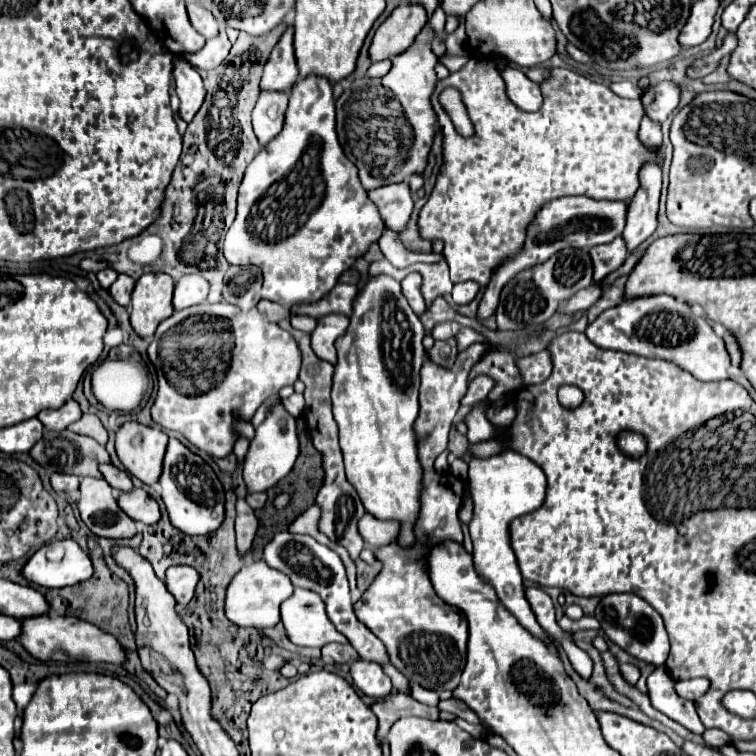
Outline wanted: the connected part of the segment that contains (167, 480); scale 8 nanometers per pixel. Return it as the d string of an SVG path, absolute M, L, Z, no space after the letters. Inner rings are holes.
M169 439L163 475L159 479L161 497L167 505L171 523L187 535L207 535L217 531L225 519L225 491L213 469L177 439Z

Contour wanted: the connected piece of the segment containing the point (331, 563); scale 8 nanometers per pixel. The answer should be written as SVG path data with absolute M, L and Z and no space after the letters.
M283 531L283 533L277 533L267 543L263 557L265 557L269 567L285 573L295 587L311 589L311 591L321 595L321 599L325 601L325 609L327 609L329 619L349 639L349 643L357 649L359 657L363 657L365 661L379 663L379 665L389 663L389 655L387 655L383 641L379 641L353 613L353 603L351 603L351 597L349 597L349 583L347 583L345 567L343 567L343 561L339 559L339 555L335 551L331 551L327 545L317 543L309 535L291 535L291 533Z

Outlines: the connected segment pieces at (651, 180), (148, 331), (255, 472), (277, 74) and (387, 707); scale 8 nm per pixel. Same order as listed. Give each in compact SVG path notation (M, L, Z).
M647 163L641 169L639 179L641 179L641 187L635 193L635 197L629 201L627 227L623 231L627 253L635 251L657 229L657 209L659 209L659 195L661 195L661 167L655 163Z
M147 273L131 294L131 325L143 339L153 337L157 325L173 315L173 279L165 273Z
M279 403L271 409L267 419L257 427L255 439L251 441L249 453L245 457L243 479L247 485L247 493L261 493L261 491L271 489L279 479L283 479L291 471L297 455L299 455L299 441L297 441L295 419Z
M293 27L275 45L261 79L261 91L283 91L289 93L299 79L299 69L293 55Z
M395 693L389 695L387 699L379 699L371 705L371 711L377 715L378 731L377 738L381 745L391 729L391 725L401 719L401 717L427 717L427 719L439 719L439 707L429 707L419 701L415 701L411 695L405 693Z

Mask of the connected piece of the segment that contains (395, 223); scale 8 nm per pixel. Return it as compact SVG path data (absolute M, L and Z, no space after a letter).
M407 183L379 187L375 191L369 191L369 197L377 205L387 229L397 233L407 229L407 221L413 213L413 199Z

